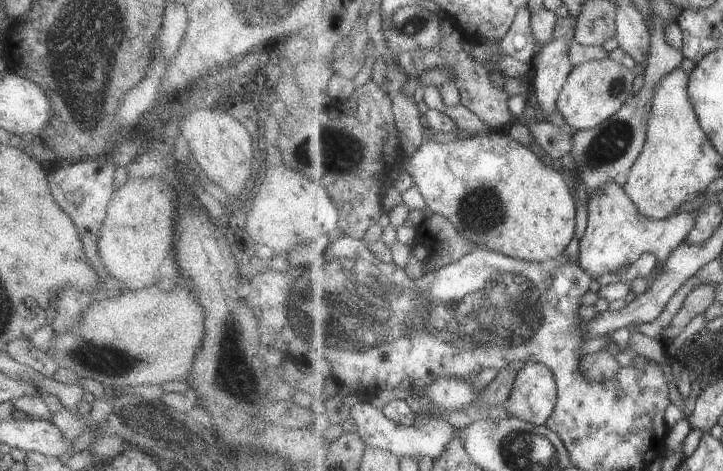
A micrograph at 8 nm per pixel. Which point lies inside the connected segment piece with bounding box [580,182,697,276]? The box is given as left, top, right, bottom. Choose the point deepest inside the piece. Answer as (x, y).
(617, 233)

